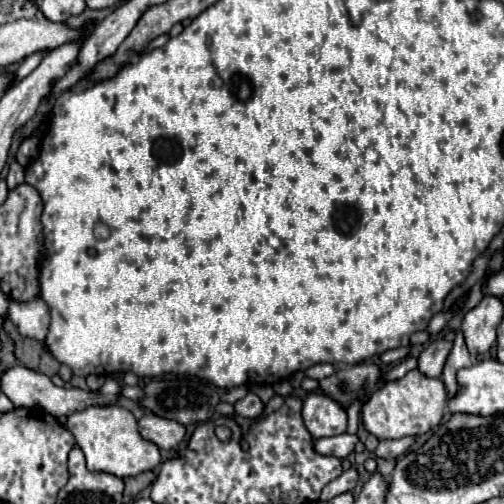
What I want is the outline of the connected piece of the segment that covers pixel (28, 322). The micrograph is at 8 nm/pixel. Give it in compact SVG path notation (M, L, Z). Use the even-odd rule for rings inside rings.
M35 298L31 302L9 302L9 314L13 324L17 326L21 336L45 342L49 332L49 308L41 298Z

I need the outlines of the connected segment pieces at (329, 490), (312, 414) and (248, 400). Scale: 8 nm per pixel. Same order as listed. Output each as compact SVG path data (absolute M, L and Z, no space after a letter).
M351 468L351 470L347 470L347 472L343 472L339 478L331 480L331 482L321 490L319 500L331 500L331 498L335 498L337 494L343 494L343 492L353 490L355 484L357 484L357 472L355 472L355 468Z
M311 392L303 402L303 422L309 434L317 438L337 436L347 430L347 414L339 410L331 398L321 392Z
M247 394L239 402L235 402L235 412L245 416L245 418L255 418L263 412L263 402L255 394Z

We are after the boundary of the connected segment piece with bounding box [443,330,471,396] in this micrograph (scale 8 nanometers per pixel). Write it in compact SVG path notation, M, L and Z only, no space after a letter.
M457 330L451 354L449 354L449 358L445 362L445 370L443 370L443 382L445 382L445 388L447 388L449 396L455 394L455 390L457 390L457 386L455 386L455 374L457 374L457 370L465 368L465 366L471 366L471 358L467 354L463 332Z

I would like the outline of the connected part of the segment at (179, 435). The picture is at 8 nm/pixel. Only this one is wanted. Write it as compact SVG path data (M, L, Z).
M145 414L139 420L139 434L145 440L157 444L161 450L173 450L183 440L185 426L167 418L159 418L155 414Z

